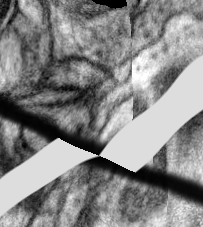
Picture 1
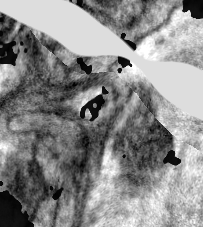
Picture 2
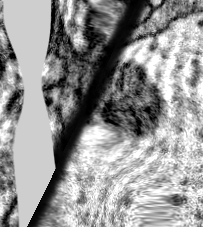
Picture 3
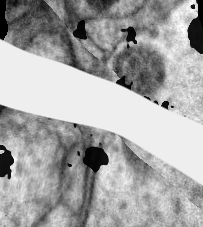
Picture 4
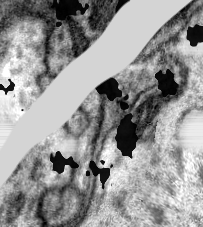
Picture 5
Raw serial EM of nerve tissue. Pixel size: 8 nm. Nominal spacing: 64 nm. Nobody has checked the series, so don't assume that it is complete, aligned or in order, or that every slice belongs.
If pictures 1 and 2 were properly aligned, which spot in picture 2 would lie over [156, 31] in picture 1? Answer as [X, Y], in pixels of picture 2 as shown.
[161, 19]

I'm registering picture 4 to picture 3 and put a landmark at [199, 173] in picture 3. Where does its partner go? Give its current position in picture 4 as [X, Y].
[202, 220]

